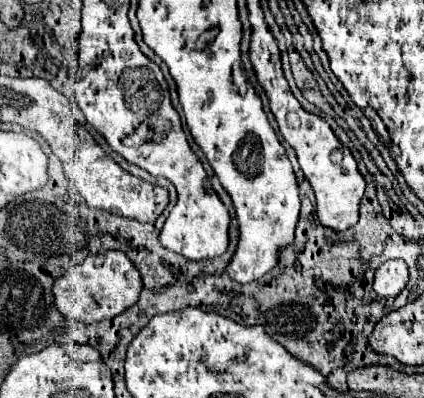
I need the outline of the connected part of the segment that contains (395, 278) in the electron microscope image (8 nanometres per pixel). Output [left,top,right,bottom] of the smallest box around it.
[374,260,408,298]

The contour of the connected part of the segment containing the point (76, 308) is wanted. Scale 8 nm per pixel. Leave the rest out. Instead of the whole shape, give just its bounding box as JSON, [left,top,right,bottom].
[52,250,142,324]

